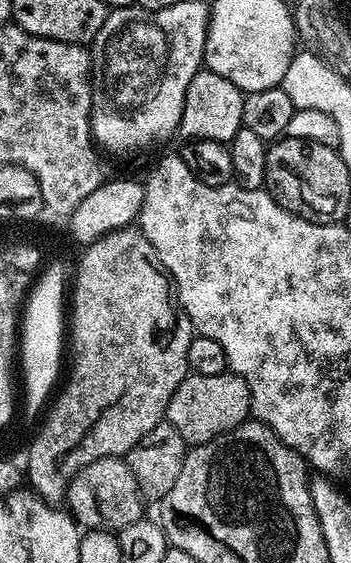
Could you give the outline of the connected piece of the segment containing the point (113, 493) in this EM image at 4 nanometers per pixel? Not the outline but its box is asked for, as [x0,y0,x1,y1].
[67,456,145,531]

